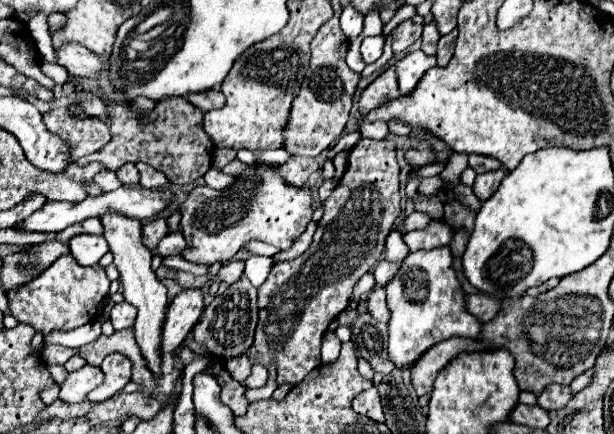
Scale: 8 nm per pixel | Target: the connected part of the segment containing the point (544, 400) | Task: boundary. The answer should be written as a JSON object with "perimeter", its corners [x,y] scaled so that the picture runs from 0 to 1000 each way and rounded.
{"perimeter":[[[893,885],[886,899],[883,899],[883,908],[876,912],[876,931],[886,940],[886,945],[912,945],[912,940],[919,940],[925,926],[928,926],[928,917],[932,917],[935,908],[932,908],[932,899],[928,899],[928,889],[915,889],[915,885]]]}

